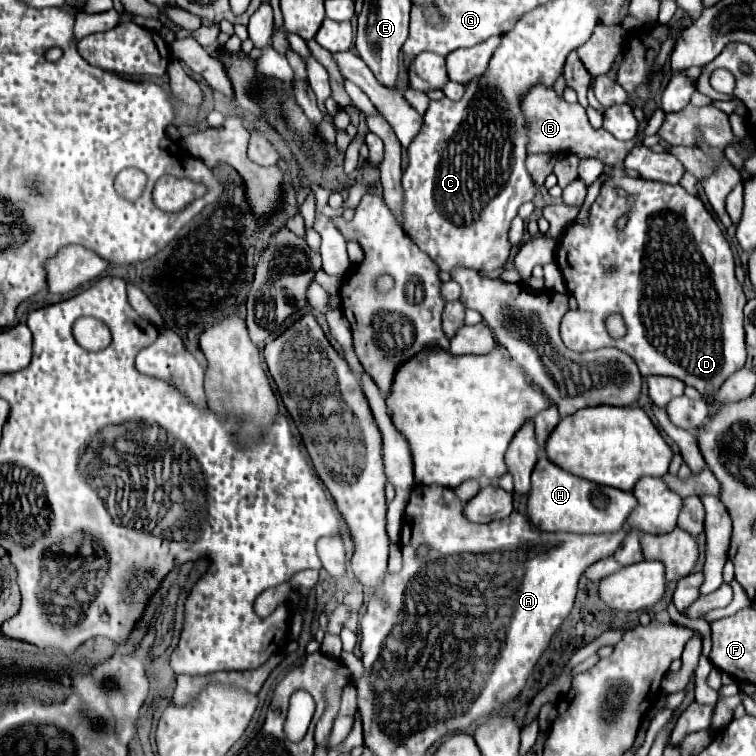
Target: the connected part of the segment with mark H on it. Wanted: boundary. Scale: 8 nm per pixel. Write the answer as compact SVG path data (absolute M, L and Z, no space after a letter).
M542 456L532 472L532 490L528 496L528 516L534 526L538 526L544 532L574 532L574 534L614 534L626 526L628 516L636 508L636 498L632 492L622 492L618 488L594 484L590 480L582 480L562 468L558 468L554 462L550 462L546 456Z

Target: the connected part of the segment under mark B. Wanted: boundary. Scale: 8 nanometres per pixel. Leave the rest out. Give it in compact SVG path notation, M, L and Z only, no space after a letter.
M534 86L524 98L524 114L528 116L528 130L530 130L530 144L528 152L576 152L580 158L600 158L606 166L622 164L626 154L632 150L630 142L616 140L604 128L594 130L588 122L586 110L580 104L568 104L560 98L554 88Z

